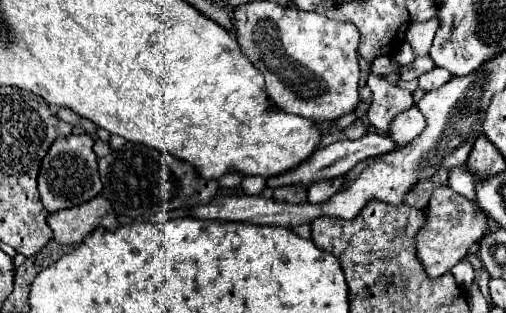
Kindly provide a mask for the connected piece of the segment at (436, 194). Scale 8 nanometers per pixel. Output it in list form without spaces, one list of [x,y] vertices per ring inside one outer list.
[[[436,185],[426,211],[426,225],[416,235],[418,259],[424,263],[428,277],[440,277],[450,271],[470,249],[488,233],[488,217],[478,207],[478,203],[454,193],[448,185]]]

